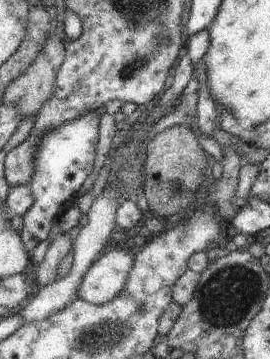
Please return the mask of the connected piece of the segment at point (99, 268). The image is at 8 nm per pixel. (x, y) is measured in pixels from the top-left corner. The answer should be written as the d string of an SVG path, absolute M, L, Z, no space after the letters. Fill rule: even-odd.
M129 247L112 249L92 267L82 283L79 298L95 305L108 305L118 299L128 287L132 271L136 269L137 255Z

